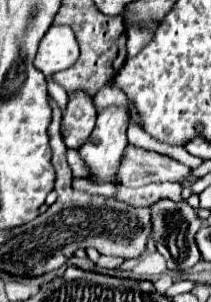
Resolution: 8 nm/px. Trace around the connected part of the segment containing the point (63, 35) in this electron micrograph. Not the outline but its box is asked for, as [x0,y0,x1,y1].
[35,26,79,108]

